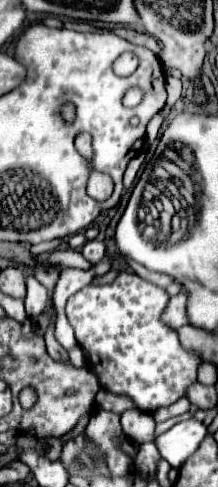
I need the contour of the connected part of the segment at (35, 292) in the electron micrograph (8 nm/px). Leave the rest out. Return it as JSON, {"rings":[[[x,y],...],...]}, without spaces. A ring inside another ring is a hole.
{"rings":[[[28,276],[26,278],[26,286],[28,286],[28,296],[26,296],[26,314],[30,318],[34,316],[40,316],[46,306],[52,302],[50,300],[50,292],[34,278],[34,276]]]}

